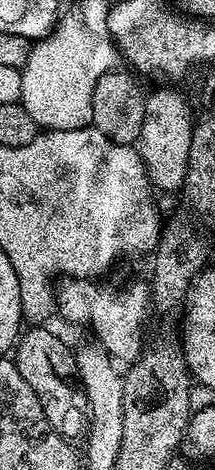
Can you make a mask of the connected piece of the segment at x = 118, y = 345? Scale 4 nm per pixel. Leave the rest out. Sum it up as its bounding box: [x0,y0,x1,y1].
[58,277,152,365]

